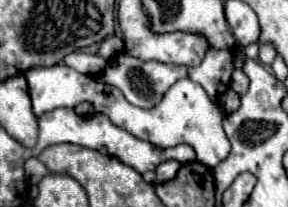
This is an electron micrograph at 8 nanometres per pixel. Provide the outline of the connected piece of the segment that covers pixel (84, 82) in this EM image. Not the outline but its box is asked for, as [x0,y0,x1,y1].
[23,65,231,167]

